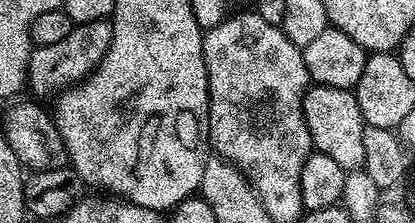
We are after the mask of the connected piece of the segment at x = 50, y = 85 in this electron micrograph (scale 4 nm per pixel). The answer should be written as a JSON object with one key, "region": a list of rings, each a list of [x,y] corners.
{"region":[[[109,20],[74,25],[71,30],[71,33],[69,30],[60,40],[53,41],[50,45],[38,45],[31,52],[26,76],[28,89],[35,93],[31,93],[35,98],[43,99],[42,97],[48,96],[49,93],[61,94],[85,81],[104,59],[114,38],[114,26]]]}

